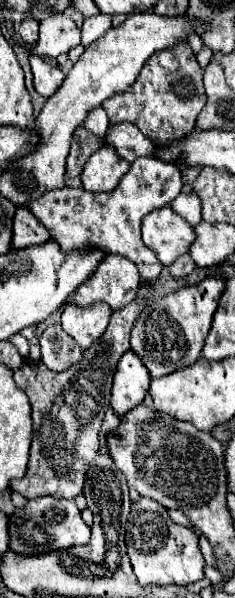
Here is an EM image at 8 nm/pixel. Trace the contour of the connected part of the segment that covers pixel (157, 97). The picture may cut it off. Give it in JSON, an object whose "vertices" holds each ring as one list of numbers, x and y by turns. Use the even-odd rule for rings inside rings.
{"vertices":[[188,43,154,53,144,64,138,80,124,92,108,98,104,110,112,124,132,122,154,144,166,146,188,136,194,130,194,120,206,106,206,92,202,84,202,68]]}

